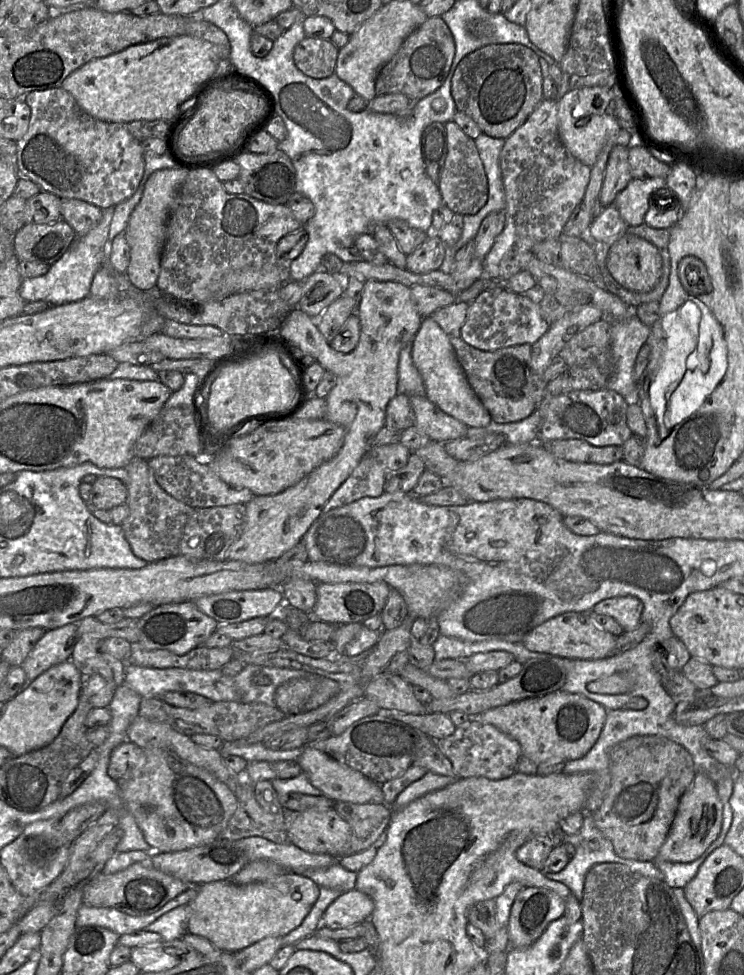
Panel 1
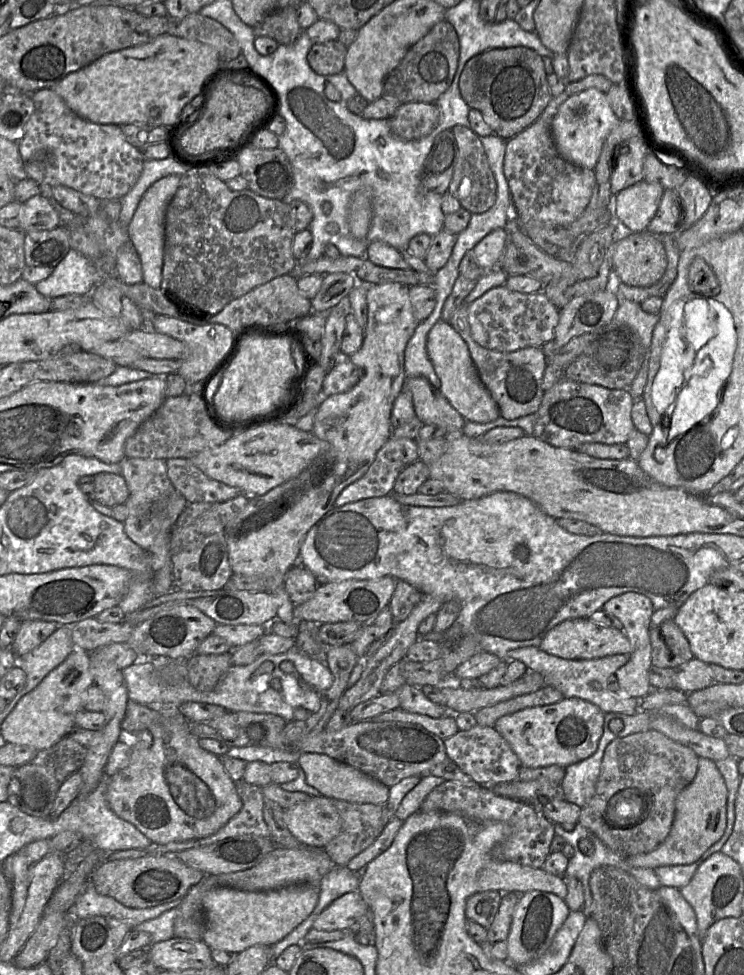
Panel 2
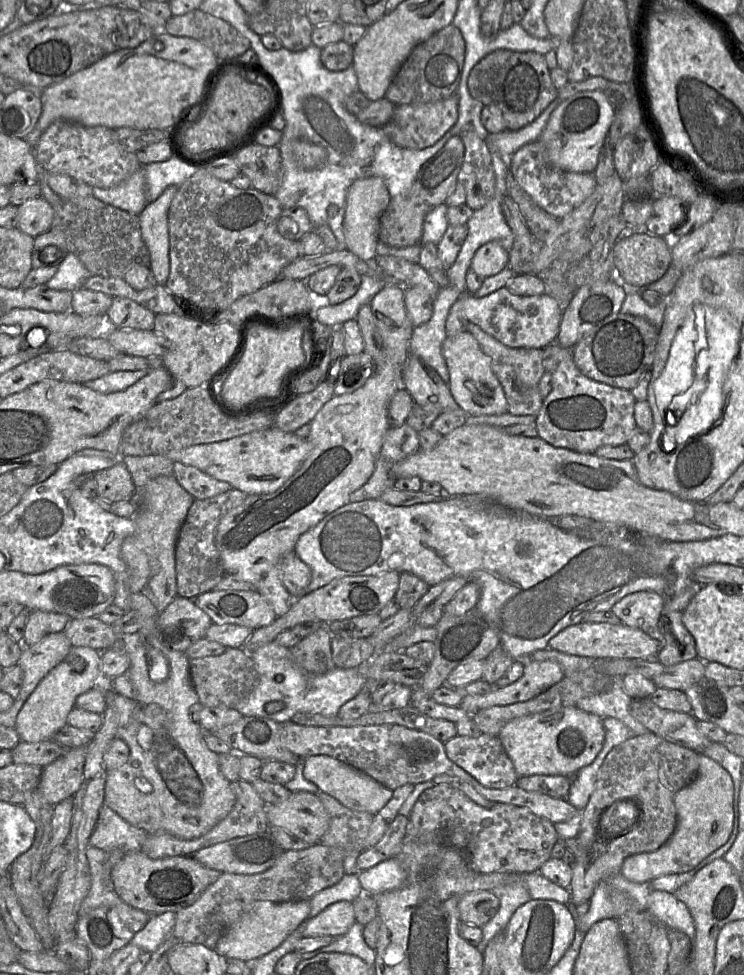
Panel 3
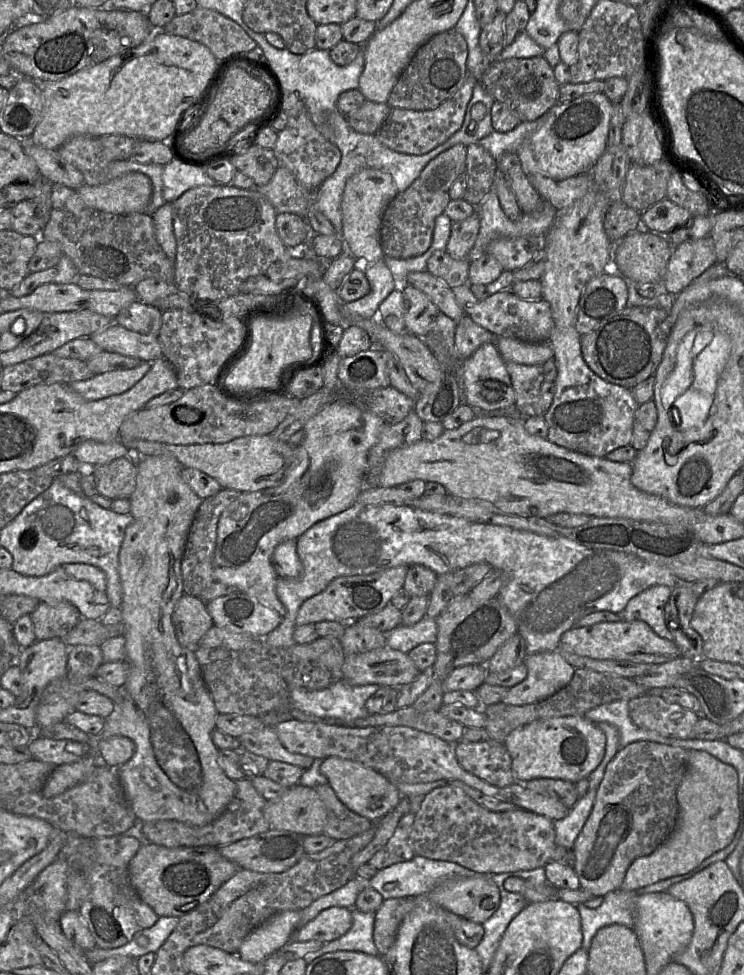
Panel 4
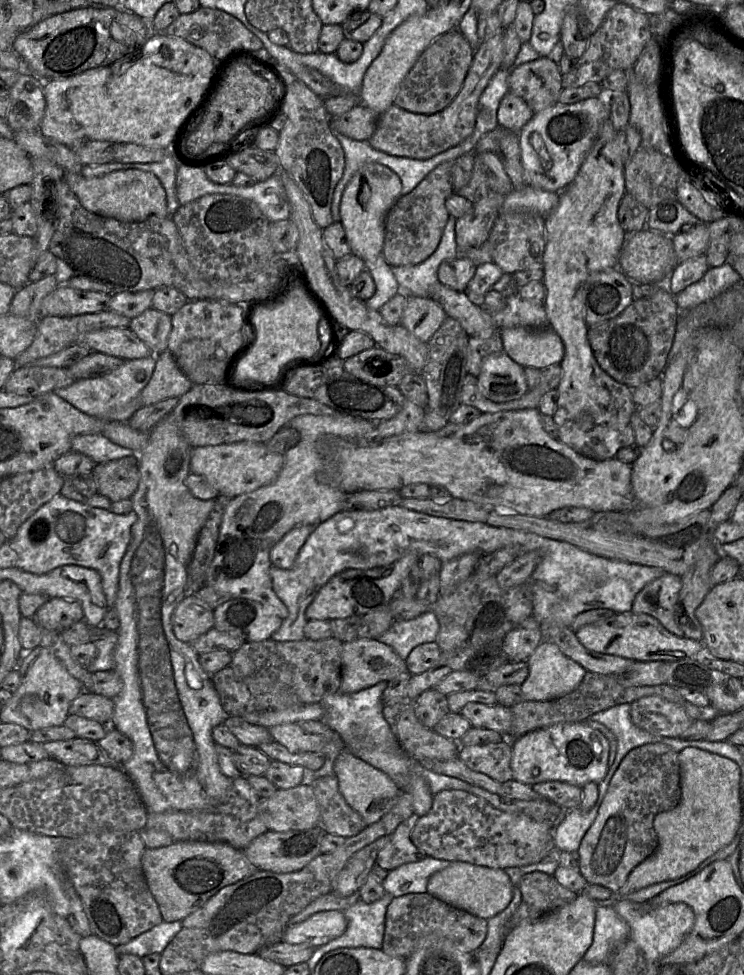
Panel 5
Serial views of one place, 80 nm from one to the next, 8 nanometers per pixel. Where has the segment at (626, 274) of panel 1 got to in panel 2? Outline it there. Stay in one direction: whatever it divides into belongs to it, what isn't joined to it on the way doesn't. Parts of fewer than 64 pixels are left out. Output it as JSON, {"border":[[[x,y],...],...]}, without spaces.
{"border":[[[631,232],[615,242],[612,270],[620,281],[632,287],[648,287],[665,273],[667,257],[664,246],[650,232]]]}

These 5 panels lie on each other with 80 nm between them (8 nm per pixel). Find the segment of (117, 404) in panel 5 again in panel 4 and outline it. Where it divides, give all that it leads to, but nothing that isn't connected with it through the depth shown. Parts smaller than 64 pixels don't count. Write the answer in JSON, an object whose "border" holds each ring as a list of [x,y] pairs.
{"border":[[[141,362],[131,369],[105,372],[69,385],[87,401],[100,400],[126,392],[140,381],[150,368],[151,362]]]}

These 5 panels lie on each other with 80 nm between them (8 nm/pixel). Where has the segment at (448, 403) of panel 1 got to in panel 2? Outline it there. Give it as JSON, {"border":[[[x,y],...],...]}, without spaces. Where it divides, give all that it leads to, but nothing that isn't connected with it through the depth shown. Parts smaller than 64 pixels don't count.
{"border":[[[440,319],[432,327],[427,336],[426,351],[439,378],[439,392],[466,421],[485,424],[500,417],[496,402],[479,378],[467,344],[448,322]]]}

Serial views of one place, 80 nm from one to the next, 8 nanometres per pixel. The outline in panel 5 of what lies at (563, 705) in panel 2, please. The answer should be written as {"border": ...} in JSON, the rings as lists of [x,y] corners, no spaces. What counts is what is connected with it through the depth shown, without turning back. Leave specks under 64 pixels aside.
{"border":[[[565,722],[530,731],[511,741],[513,780],[532,786],[559,781],[582,788],[606,777],[609,768],[609,743],[604,735],[586,722]]]}

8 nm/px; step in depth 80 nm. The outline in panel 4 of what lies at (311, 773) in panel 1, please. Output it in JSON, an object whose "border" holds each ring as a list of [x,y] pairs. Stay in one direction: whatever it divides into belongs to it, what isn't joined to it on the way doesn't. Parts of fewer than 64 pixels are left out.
{"border":[[[331,756],[323,760],[320,770],[337,797],[348,809],[373,822],[388,814],[401,800],[402,795],[395,784],[360,762]]]}

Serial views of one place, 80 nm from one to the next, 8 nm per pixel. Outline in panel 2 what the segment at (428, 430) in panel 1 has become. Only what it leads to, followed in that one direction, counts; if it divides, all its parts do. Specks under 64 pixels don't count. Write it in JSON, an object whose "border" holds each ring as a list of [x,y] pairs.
{"border":[[[407,378],[405,390],[412,397],[416,417],[424,425],[443,427],[447,430],[448,437],[462,432],[466,420],[426,378]]]}

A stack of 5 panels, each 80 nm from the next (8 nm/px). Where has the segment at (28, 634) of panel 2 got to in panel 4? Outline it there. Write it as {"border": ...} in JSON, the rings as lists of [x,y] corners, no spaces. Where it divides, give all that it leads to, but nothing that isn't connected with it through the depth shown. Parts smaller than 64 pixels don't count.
{"border":[[[67,602],[56,605],[40,603],[29,616],[36,641],[63,638],[82,619],[79,610]]]}

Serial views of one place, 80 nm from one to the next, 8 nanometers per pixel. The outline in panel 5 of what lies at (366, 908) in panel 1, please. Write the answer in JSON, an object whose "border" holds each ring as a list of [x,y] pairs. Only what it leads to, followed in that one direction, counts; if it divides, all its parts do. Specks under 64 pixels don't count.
{"border":[[[327,910],[313,914],[307,920],[287,926],[282,941],[289,944],[309,944],[322,946],[341,936],[347,928],[344,912]]]}

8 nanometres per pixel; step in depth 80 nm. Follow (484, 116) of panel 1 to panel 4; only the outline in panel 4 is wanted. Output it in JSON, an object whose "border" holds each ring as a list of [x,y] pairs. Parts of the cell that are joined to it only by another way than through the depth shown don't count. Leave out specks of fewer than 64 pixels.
{"border":[[[544,56],[496,59],[483,71],[479,83],[483,85],[495,101],[506,103],[514,109],[521,122],[534,121],[558,103],[560,85],[555,79],[553,69]]]}

